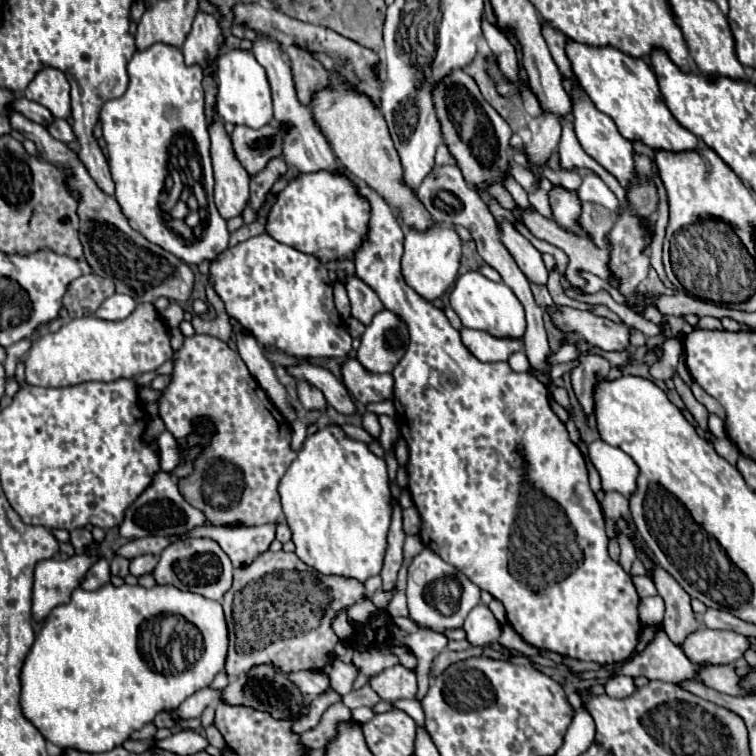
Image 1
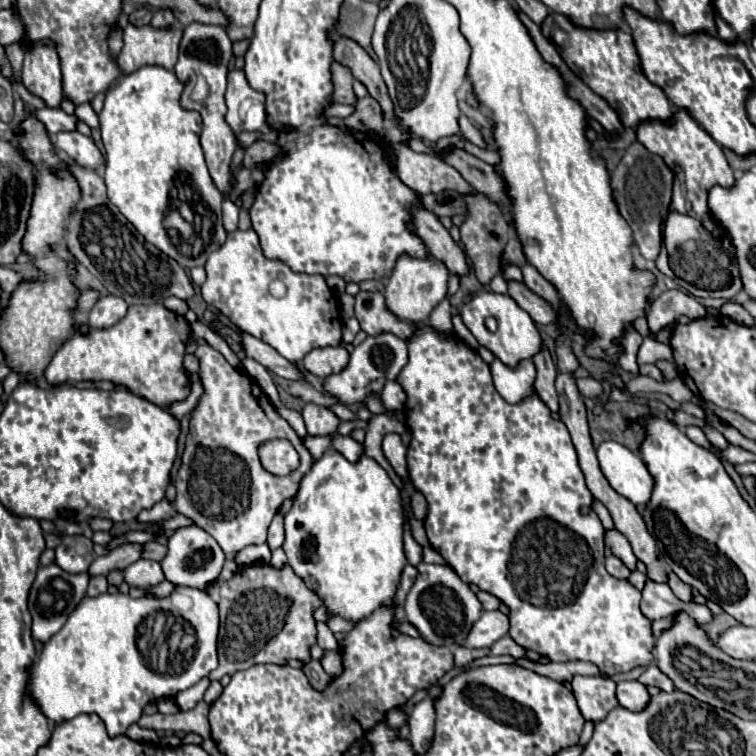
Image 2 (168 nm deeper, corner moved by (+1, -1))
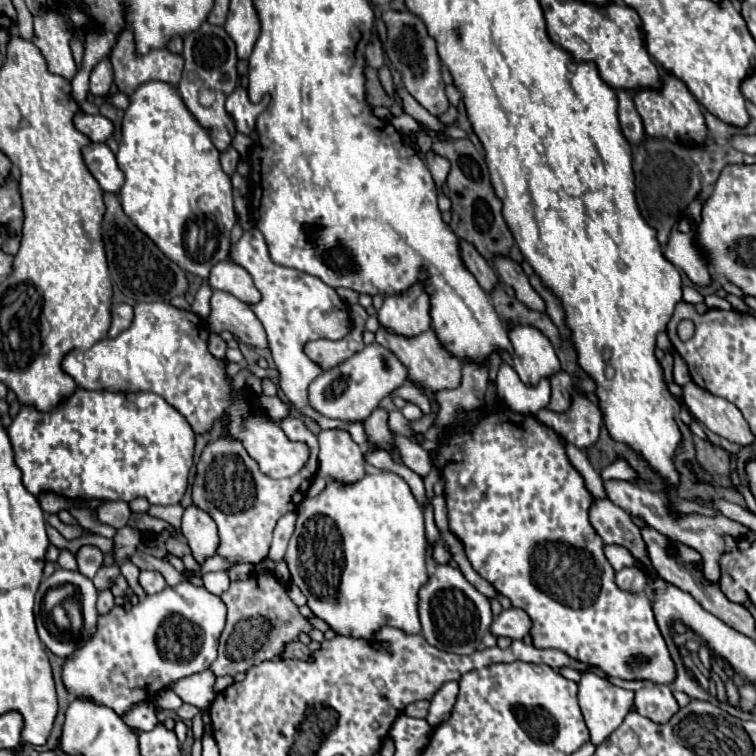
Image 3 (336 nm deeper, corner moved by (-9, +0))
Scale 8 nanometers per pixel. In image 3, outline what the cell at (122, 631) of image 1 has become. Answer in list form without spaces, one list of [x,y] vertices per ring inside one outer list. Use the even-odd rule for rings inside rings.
[[[188,581],[182,583],[186,583],[186,599],[182,599],[172,587],[166,587],[162,593],[150,595],[130,609],[114,605],[110,613],[98,615],[94,635],[76,647],[62,665],[62,683],[70,699],[94,701],[96,705],[110,707],[118,717],[124,717],[124,713],[144,701],[152,701],[158,691],[172,683],[210,669],[218,657],[218,639],[226,625],[226,605],[220,597],[206,591],[206,587],[194,587]]]

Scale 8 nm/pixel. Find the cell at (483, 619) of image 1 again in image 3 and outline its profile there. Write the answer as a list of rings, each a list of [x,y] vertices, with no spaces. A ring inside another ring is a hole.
[[[508,609],[502,611],[490,627],[492,635],[496,637],[510,637],[510,639],[522,639],[530,631],[530,617],[522,609]]]

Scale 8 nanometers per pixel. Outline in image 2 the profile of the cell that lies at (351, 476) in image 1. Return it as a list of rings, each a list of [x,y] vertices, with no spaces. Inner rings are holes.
[[[328,450],[316,460],[310,472],[302,478],[294,506],[284,516],[286,540],[282,544],[288,556],[288,566],[304,580],[304,584],[320,596],[326,610],[348,622],[360,622],[374,610],[388,606],[396,608],[396,590],[400,584],[402,568],[406,566],[404,554],[404,508],[398,486],[388,478],[384,468],[362,456],[356,464],[348,462],[340,452]]]

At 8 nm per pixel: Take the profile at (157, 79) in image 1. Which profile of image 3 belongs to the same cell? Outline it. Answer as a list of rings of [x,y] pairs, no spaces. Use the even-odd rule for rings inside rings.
[[[146,81],[142,83],[136,93],[130,95],[130,105],[124,113],[124,119],[122,119],[122,141],[120,141],[120,149],[116,153],[118,157],[118,165],[120,169],[124,171],[124,185],[120,187],[120,203],[122,203],[122,209],[126,211],[126,215],[136,223],[136,227],[140,231],[144,231],[158,247],[160,251],[168,257],[168,259],[174,259],[174,263],[178,263],[184,271],[188,273],[194,273],[194,275],[200,275],[202,279],[206,279],[210,275],[210,269],[224,261],[228,251],[230,251],[230,231],[236,223],[236,213],[234,213],[234,197],[232,197],[232,183],[230,183],[230,177],[222,171],[222,165],[220,165],[220,153],[218,149],[212,145],[212,139],[210,139],[210,129],[202,127],[196,117],[188,111],[188,107],[184,105],[182,97],[178,95],[178,89],[170,83],[164,83],[164,81]]]

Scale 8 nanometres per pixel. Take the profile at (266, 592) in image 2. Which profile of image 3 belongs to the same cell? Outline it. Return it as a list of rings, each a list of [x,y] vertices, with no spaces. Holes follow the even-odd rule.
[[[258,569],[244,581],[234,581],[220,599],[228,607],[228,621],[220,637],[218,659],[210,667],[216,677],[246,673],[250,667],[282,655],[284,647],[298,641],[300,633],[310,633],[314,629],[312,623],[300,615],[298,605],[292,603],[280,579],[266,569]]]

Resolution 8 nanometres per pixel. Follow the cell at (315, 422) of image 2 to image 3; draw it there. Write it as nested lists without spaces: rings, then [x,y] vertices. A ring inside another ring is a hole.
[[[328,429],[318,433],[320,441],[320,467],[318,475],[330,479],[342,479],[342,483],[354,483],[364,471],[364,453],[352,441],[344,429]]]

